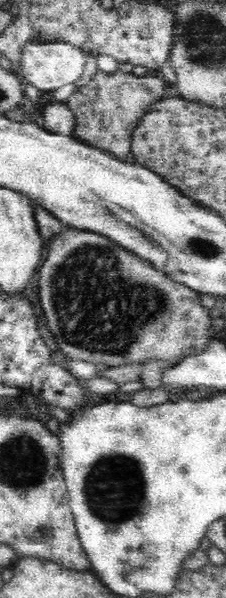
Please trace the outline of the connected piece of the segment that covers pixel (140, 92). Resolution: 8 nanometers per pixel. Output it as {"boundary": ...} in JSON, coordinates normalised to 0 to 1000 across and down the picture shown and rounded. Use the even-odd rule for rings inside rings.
{"boundary":[[[531,115],[496,122],[425,119],[407,132],[332,152],[296,171],[332,192],[332,229],[527,268],[575,269],[588,219],[624,204],[628,194],[642,194],[659,176],[721,164],[730,140],[735,134],[712,125],[615,129]]]}

